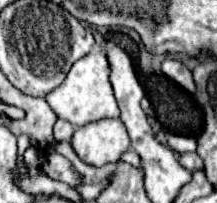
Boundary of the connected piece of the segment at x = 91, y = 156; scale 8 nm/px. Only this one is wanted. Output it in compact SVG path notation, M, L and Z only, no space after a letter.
M112 118L78 128L70 144L82 162L100 168L118 162L122 152L130 146L130 140L124 124L120 124L118 118Z

